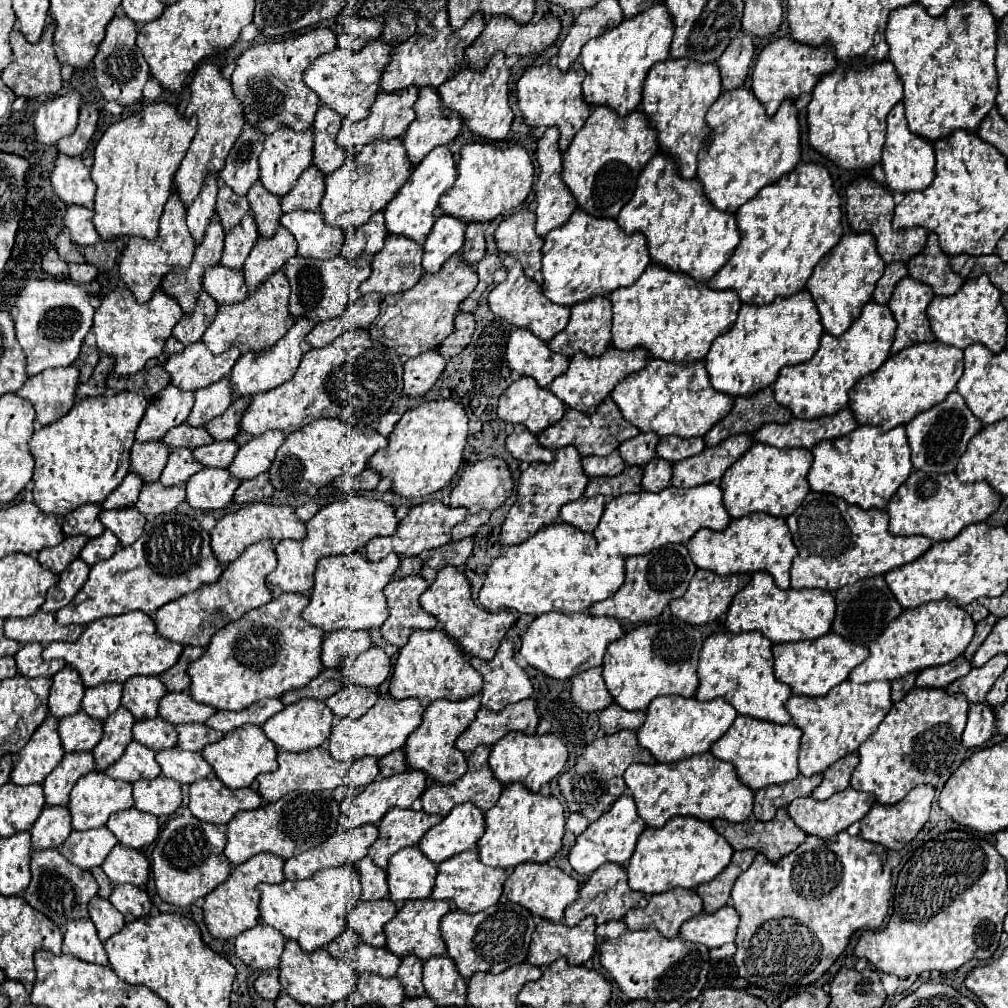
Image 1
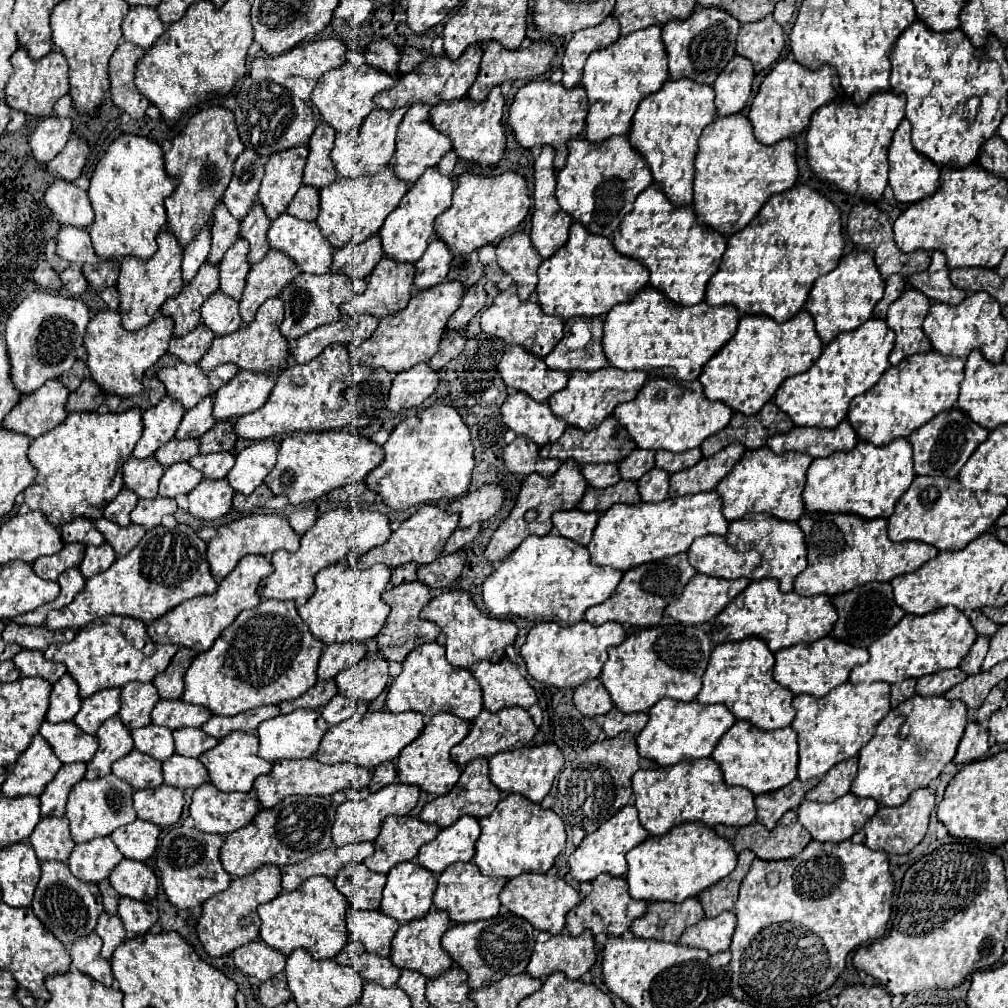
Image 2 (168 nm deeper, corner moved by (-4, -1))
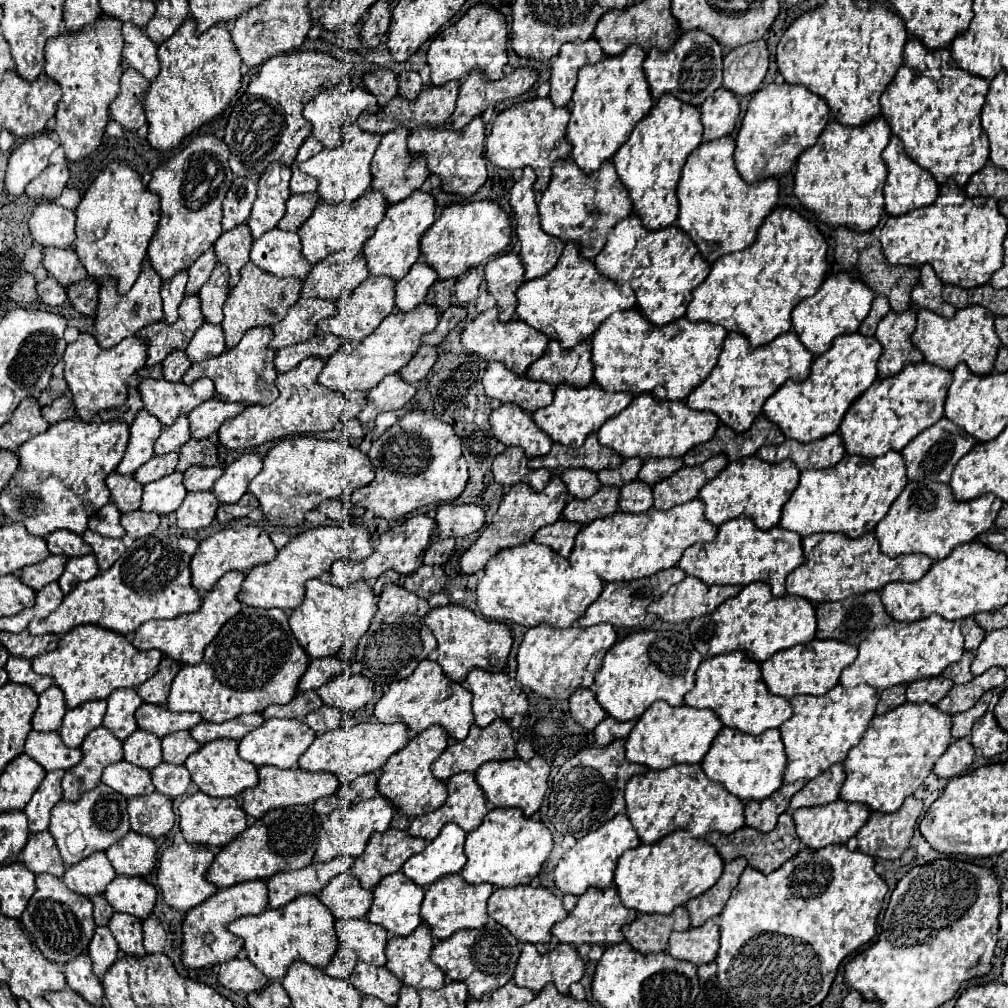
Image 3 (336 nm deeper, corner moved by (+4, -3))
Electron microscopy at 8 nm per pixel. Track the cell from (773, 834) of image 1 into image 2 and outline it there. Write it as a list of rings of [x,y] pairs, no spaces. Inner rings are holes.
[[[788,810],[780,822],[776,824],[774,830],[768,830],[764,828],[760,822],[752,822],[748,826],[716,826],[714,828],[716,834],[720,834],[722,838],[726,838],[728,842],[732,842],[734,850],[740,854],[742,850],[754,850],[754,854],[758,854],[758,858],[762,860],[786,860],[786,858],[792,858],[796,854],[800,854],[804,850],[804,846],[812,840],[808,830],[802,828],[802,824],[798,822],[798,816],[796,816],[796,810]]]

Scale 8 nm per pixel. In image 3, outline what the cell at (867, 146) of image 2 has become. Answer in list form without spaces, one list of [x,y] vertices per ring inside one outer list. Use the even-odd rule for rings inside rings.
[[[882,118],[856,128],[830,120],[828,128],[820,134],[820,140],[808,148],[796,164],[794,194],[802,206],[834,228],[846,226],[854,232],[874,230],[884,212],[882,188],[888,170],[882,160],[882,150],[890,142],[890,136],[888,124]]]

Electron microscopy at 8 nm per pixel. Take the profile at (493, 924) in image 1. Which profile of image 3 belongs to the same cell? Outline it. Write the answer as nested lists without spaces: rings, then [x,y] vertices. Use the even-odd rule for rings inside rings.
[[[490,920],[480,930],[460,930],[450,938],[438,942],[430,960],[454,982],[464,982],[472,998],[480,1000],[484,994],[508,984],[514,976],[514,968],[520,956],[520,942],[508,934],[508,930],[496,920]]]

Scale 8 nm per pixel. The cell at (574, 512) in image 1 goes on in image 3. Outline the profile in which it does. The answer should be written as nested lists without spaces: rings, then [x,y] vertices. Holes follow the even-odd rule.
[[[558,520],[550,526],[544,526],[540,528],[536,534],[534,534],[534,542],[538,544],[544,544],[548,548],[552,548],[554,552],[558,552],[560,556],[568,558],[572,546],[574,546],[574,538],[576,538],[576,532],[580,530],[580,524],[576,522],[568,522],[568,520]]]

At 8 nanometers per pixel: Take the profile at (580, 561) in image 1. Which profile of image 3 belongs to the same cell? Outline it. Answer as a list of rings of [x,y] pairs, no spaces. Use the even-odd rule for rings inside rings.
[[[526,542],[520,546],[504,548],[492,556],[486,564],[484,578],[478,582],[478,608],[490,620],[506,620],[532,628],[536,624],[550,624],[556,628],[572,626],[578,616],[600,596],[604,584],[596,576],[574,576],[570,564],[560,554],[536,542]],[[576,590],[586,590],[580,612],[570,612],[566,608],[566,598]]]

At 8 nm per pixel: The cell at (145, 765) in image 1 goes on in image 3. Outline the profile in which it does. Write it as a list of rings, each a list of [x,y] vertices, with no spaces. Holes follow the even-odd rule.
[[[120,760],[112,766],[106,766],[104,774],[102,774],[102,782],[126,798],[144,796],[144,794],[154,792],[150,772],[144,768],[136,768],[134,764],[126,762],[126,760]]]

